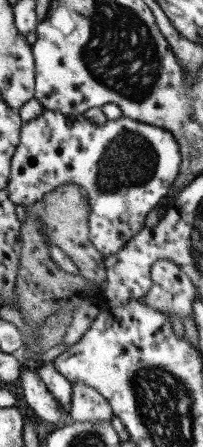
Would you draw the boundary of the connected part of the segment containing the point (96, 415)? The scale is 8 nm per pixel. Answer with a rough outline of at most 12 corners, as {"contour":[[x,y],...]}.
{"contour":[[85,383],[72,384],[73,421],[109,421],[108,400]]}

